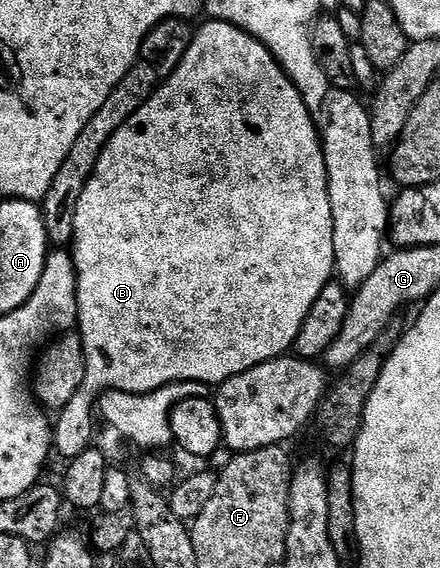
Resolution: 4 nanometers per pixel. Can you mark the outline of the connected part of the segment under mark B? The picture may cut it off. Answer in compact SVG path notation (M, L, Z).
M209 20L205 22L201 29L198 27L194 31L191 46L187 50L187 54L183 54L177 69L158 84L157 91L139 106L139 110L135 110L135 114L131 114L131 118L127 118L127 122L123 126L119 126L119 130L115 130L115 134L103 150L99 162L93 167L93 176L87 182L87 186L83 186L83 194L75 206L75 226L73 227L71 251L77 271L77 301L79 302L77 328L85 350L85 377L79 386L79 390L75 390L75 398L71 398L71 402L67 402L67 406L56 413L57 420L55 416L55 423L52 425L53 446L56 455L66 456L66 461L72 462L76 456L83 454L86 448L94 443L93 416L95 420L95 405L100 401L101 393L130 392L131 394L143 394L144 392L154 392L168 384L181 384L184 380L220 386L225 380L235 378L235 374L243 374L263 362L273 360L276 356L286 355L296 345L299 330L307 318L307 314L311 314L311 306L315 306L315 298L319 298L319 294L323 294L323 290L335 276L335 242L333 241L333 223L331 222L331 198L327 190L327 166L325 165L325 155L321 149L321 133L318 121L315 119L314 113L303 102L299 90L291 82L289 75L281 69L281 63L271 54L271 50L267 50L267 46L263 46L263 42L251 38L251 34L247 34L242 28L236 28L227 22L219 22L218 20Z

